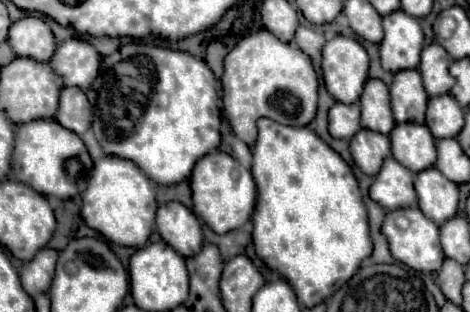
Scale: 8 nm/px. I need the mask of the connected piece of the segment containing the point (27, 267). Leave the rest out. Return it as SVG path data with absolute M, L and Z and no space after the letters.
M42 248L30 262L24 264L24 268L20 272L20 280L22 280L24 290L30 296L36 296L40 292L48 292L52 278L54 278L56 258L58 258L56 250Z

